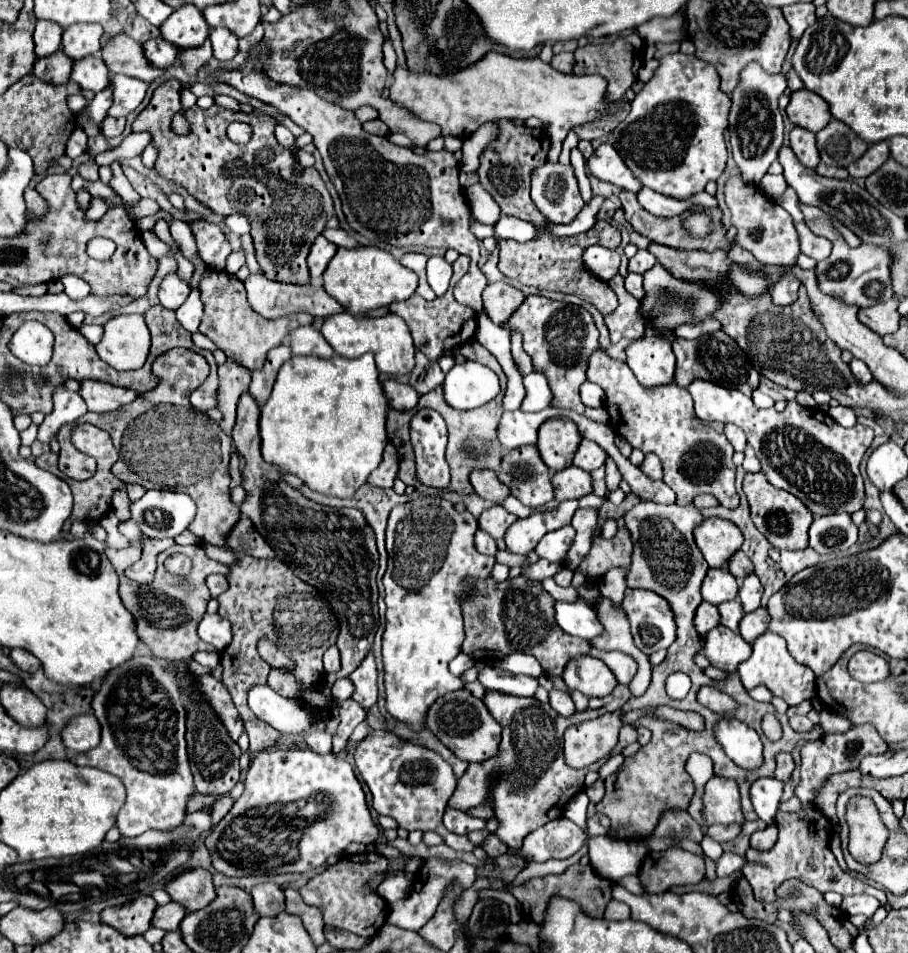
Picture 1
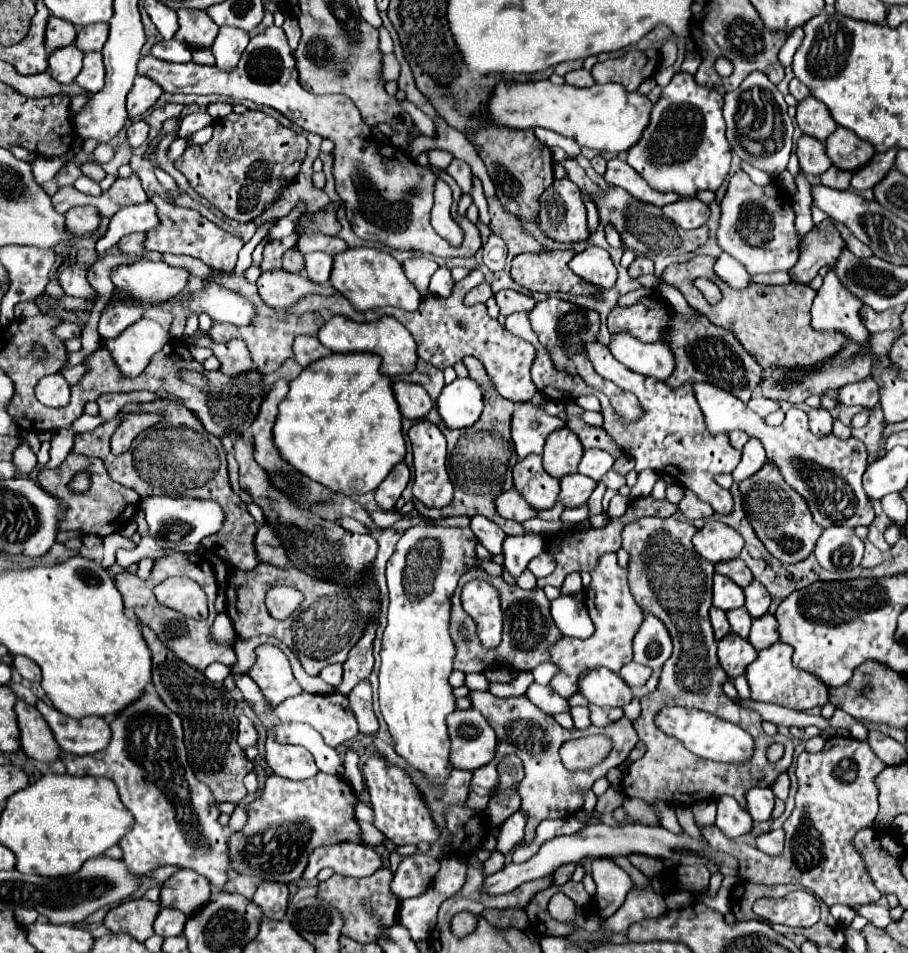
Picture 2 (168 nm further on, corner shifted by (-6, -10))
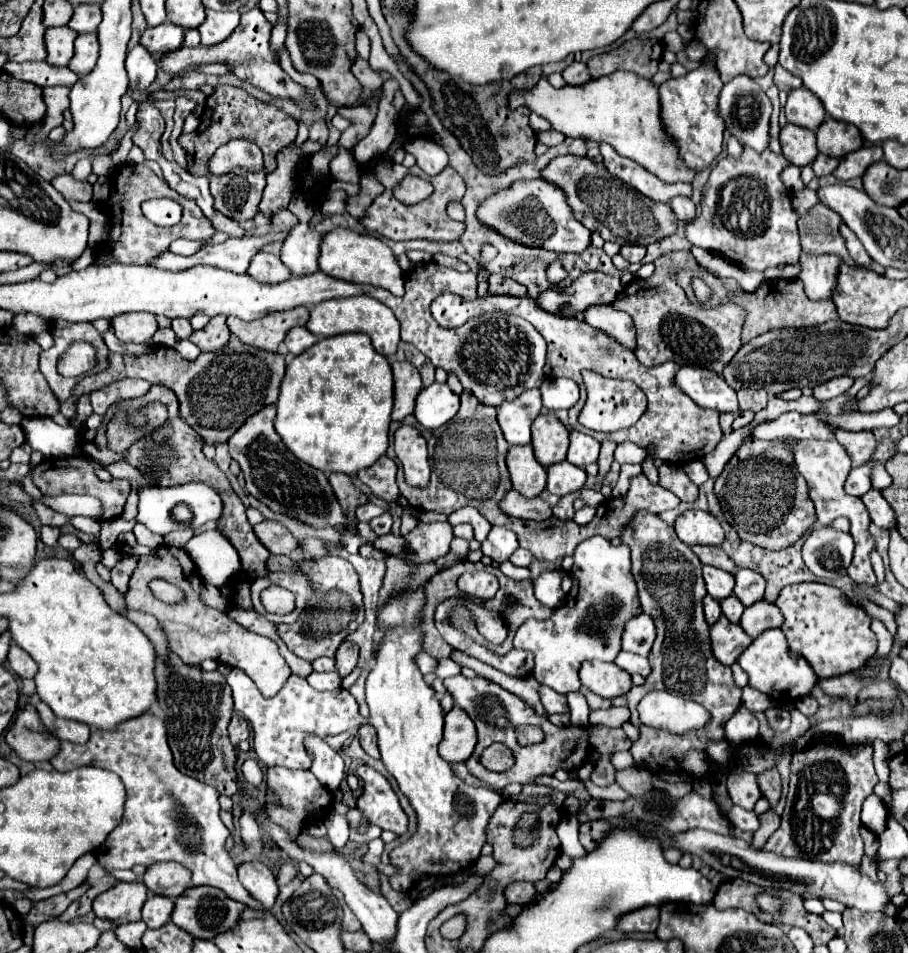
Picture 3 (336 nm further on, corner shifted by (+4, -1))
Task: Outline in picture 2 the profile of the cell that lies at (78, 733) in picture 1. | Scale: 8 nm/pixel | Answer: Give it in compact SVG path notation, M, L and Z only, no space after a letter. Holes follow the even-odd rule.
M38 701L36 707L50 725L54 739L66 753L90 755L106 749L110 741L110 727L102 717L70 719L44 701Z

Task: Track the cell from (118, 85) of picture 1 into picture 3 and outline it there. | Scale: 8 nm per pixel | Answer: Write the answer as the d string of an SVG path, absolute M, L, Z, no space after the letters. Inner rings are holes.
M140 44L128 52L126 70L128 70L128 80L130 80L128 84L130 90L142 92L156 80L156 60Z

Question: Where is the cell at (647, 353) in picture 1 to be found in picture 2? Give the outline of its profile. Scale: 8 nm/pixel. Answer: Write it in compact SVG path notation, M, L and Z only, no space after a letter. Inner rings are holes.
M614 333L610 339L612 355L628 369L664 381L674 371L674 355L668 343L642 343L630 333Z

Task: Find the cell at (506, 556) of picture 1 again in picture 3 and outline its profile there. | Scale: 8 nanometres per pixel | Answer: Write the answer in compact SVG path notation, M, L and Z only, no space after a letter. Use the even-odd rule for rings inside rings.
M454 537L449 552L436 560L435 564L439 570L450 568L460 561L464 561L469 553L469 543L466 540Z

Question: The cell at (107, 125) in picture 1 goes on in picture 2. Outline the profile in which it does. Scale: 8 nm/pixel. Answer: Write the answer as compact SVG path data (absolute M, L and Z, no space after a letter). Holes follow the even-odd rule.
M134 121L134 123L130 125L130 129L127 129L130 145L132 145L132 147L138 147L142 143L147 143L149 141L149 129L150 127L148 127L146 121Z

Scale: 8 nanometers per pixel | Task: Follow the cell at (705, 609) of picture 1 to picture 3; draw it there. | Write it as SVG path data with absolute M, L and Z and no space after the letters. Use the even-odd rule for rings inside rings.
M706 596L704 598L704 614L706 614L706 622L712 626L714 622L718 622L718 618L722 616L722 610L720 610L720 602Z

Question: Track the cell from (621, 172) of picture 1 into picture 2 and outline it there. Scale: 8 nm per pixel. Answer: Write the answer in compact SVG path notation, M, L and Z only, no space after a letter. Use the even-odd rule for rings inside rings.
M614 157L614 159L610 159L604 177L606 177L608 185L618 185L618 187L626 189L628 193L632 193L636 199L644 201L644 203L654 203L654 205L662 207L662 205L668 205L668 203L674 203L674 201L680 199L680 197L674 195L674 193L654 191L654 189L642 179L642 175L638 175L638 173L626 163L624 157Z

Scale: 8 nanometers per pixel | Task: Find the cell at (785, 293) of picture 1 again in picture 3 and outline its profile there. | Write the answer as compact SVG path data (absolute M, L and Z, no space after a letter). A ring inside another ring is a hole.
M824 204L812 206L806 214L800 216L798 220L798 234L800 234L800 244L802 252L806 254L836 254L846 260L850 266L858 266L850 256L844 246L844 238L838 232L842 218L826 208Z

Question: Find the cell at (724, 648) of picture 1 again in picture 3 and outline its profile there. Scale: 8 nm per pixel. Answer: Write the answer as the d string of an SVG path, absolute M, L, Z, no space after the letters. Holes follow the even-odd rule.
M720 618L710 628L710 640L712 640L712 652L718 658L718 662L730 666L738 660L738 656L748 648L752 638L740 628L740 624L728 622L728 618Z

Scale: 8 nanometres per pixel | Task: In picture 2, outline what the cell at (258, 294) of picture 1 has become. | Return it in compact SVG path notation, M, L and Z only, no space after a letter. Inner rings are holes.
M270 269L264 271L258 281L258 293L262 301L272 309L288 309L298 303L308 293L320 295L334 295L336 289L330 285L318 285L306 279L300 273L292 273L286 269Z

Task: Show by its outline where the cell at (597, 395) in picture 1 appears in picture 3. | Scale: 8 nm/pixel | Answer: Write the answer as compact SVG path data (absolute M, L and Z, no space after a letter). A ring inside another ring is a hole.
M570 378L544 380L540 386L540 392L542 392L542 404L546 410L562 410L562 408L568 410L580 398L578 384Z

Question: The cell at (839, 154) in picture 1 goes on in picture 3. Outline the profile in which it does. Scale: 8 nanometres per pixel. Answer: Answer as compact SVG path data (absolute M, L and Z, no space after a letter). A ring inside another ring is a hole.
M826 118L820 124L816 140L818 140L818 150L832 158L844 158L846 154L860 150L864 144L862 134L856 130L856 126L832 118Z

